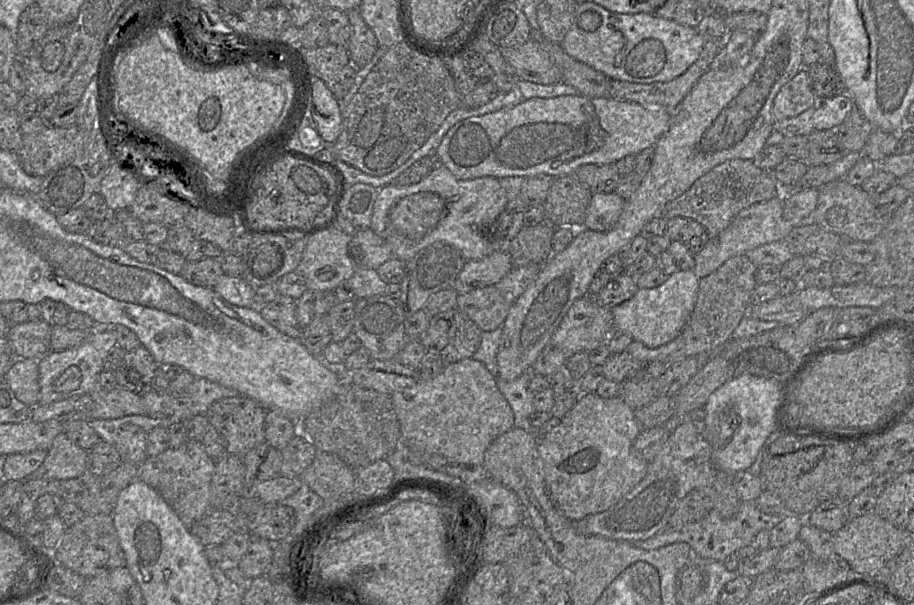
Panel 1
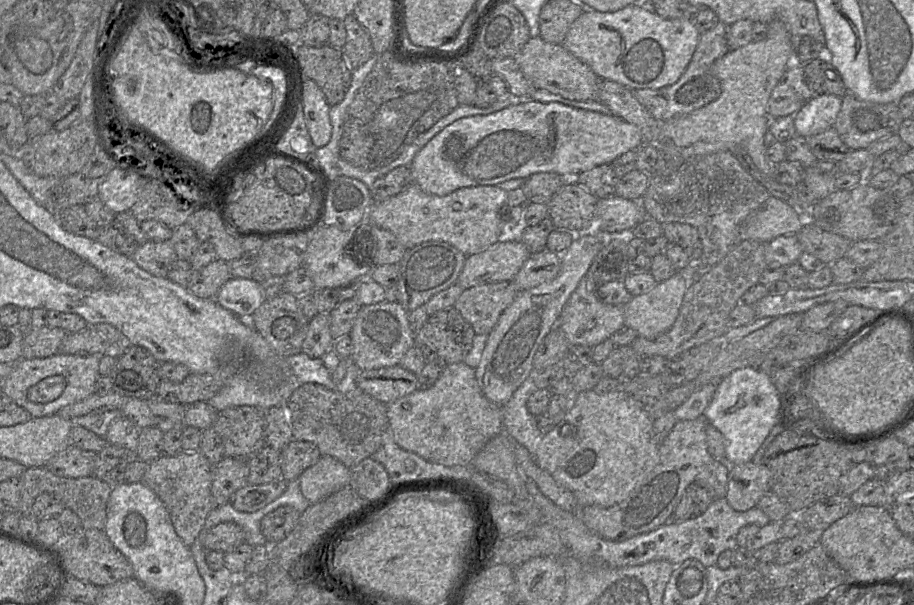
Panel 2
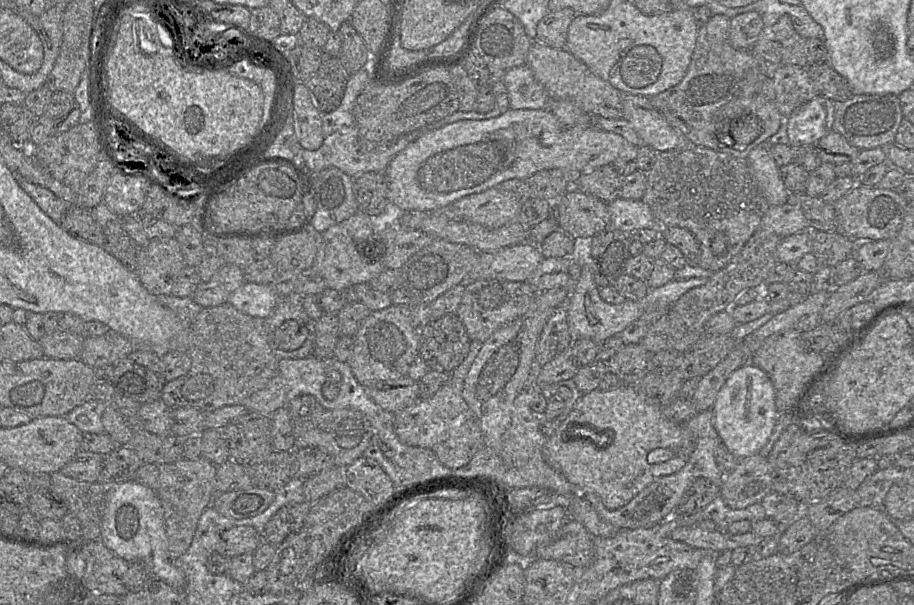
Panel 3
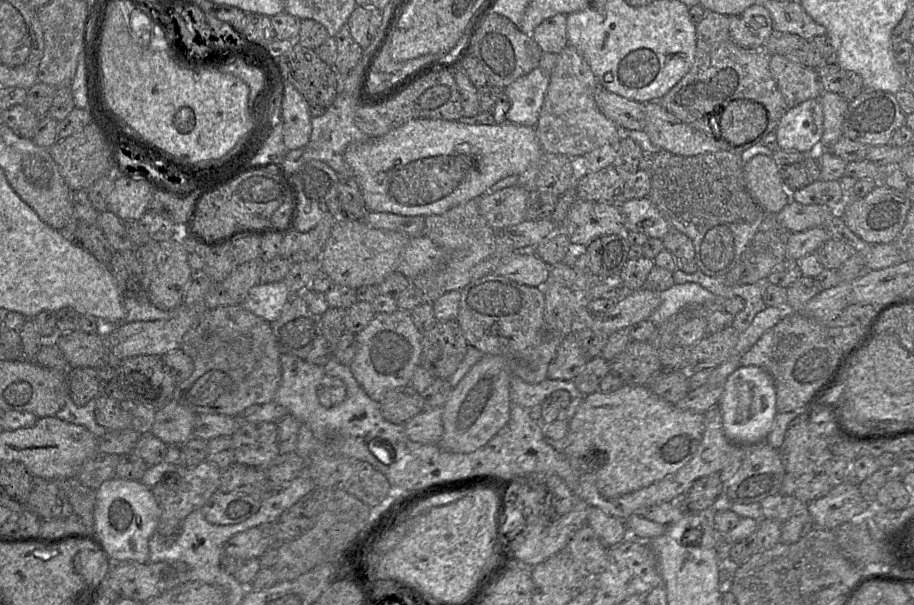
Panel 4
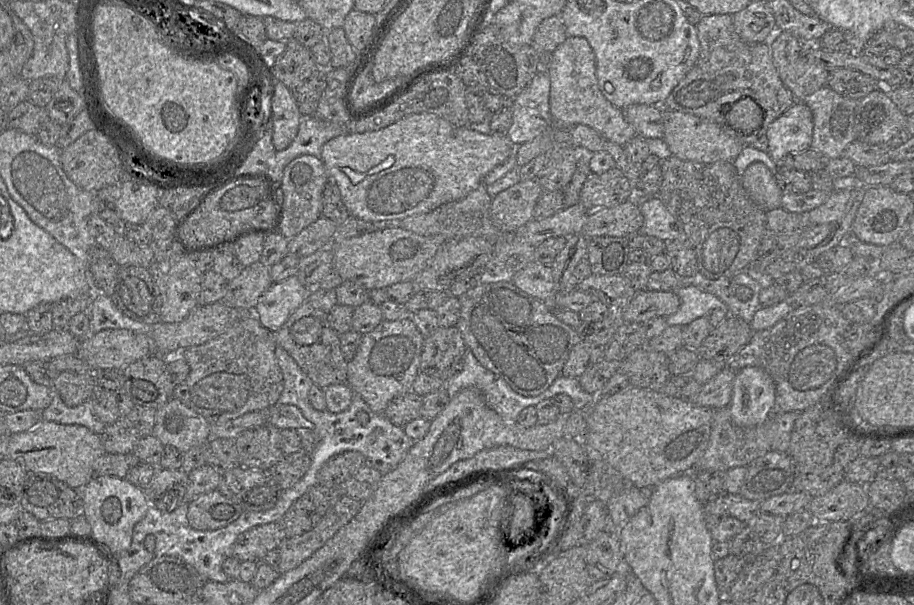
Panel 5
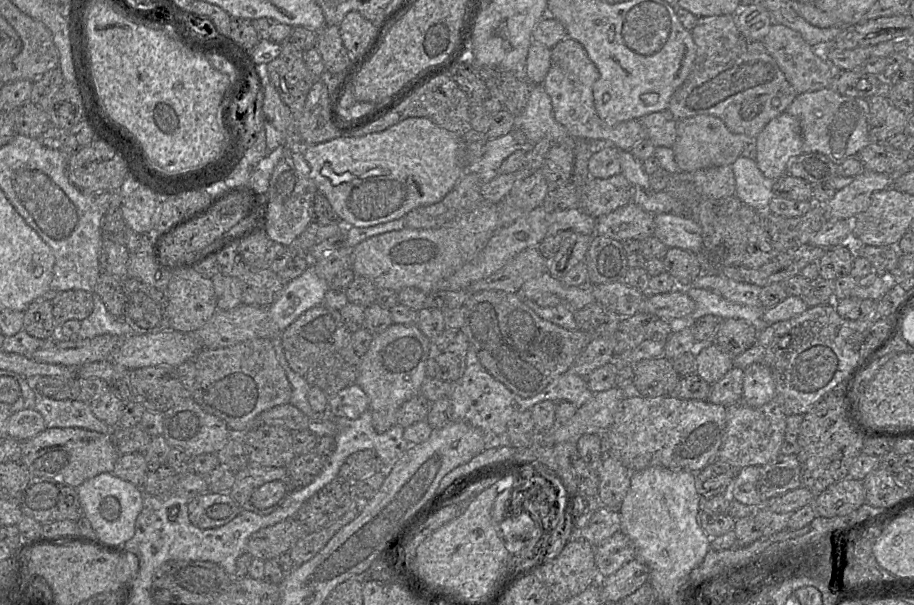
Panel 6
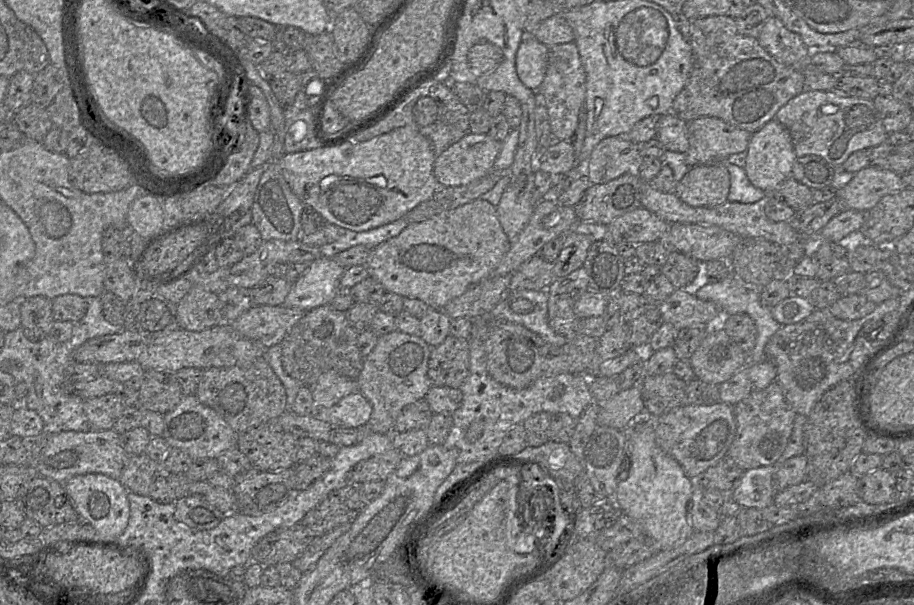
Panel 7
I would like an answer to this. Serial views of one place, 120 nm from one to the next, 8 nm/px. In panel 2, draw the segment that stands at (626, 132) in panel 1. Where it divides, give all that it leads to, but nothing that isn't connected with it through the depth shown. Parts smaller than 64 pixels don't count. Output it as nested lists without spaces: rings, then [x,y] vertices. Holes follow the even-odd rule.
[[[525,98],[515,100],[497,112],[463,117],[446,126],[413,158],[411,181],[426,193],[445,196],[462,187],[498,185],[514,178],[525,180],[539,172],[554,172],[570,179],[596,166],[611,164],[623,153],[635,151],[642,143],[644,138],[639,128],[613,114]]]

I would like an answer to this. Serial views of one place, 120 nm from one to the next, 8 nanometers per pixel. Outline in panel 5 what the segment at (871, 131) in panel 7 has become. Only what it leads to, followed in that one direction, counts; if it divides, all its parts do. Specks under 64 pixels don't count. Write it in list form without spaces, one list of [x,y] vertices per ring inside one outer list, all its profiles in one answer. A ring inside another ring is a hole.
[[[825,85],[804,98],[802,102],[811,109],[813,114],[814,127],[810,148],[822,152],[829,159],[841,157],[846,147],[857,139],[855,133],[857,100],[843,97]]]

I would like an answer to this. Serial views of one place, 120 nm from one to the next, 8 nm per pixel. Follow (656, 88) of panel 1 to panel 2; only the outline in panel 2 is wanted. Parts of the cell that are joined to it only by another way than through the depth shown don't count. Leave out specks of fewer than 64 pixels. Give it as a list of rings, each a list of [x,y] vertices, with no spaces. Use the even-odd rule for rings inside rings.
[[[719,21],[715,27],[700,34],[692,59],[676,83],[660,89],[631,90],[633,96],[660,123],[690,113],[716,100],[721,94],[721,85],[711,74],[710,67],[714,61],[730,50],[727,29],[728,26]]]

